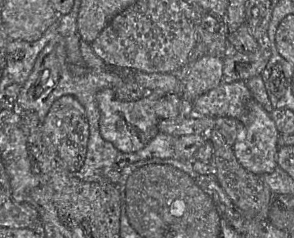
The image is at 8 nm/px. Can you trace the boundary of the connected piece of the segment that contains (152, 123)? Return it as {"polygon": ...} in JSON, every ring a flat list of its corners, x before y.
{"polygon":[[106,88,98,92,97,102,100,110,99,129,101,136,112,143,121,153,133,153,144,148,158,132,160,119,155,113,155,104,166,93,146,92,137,101,117,99,114,89]]}

